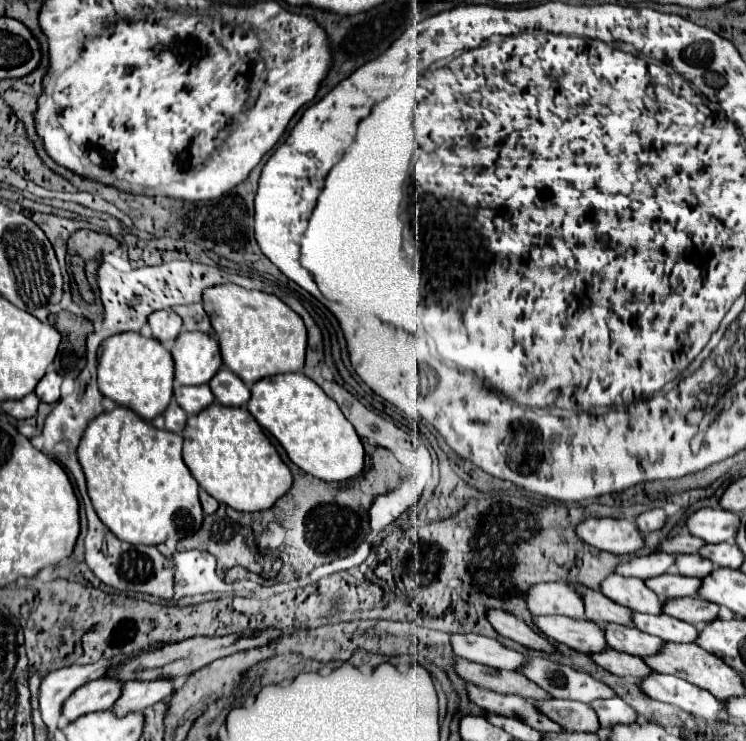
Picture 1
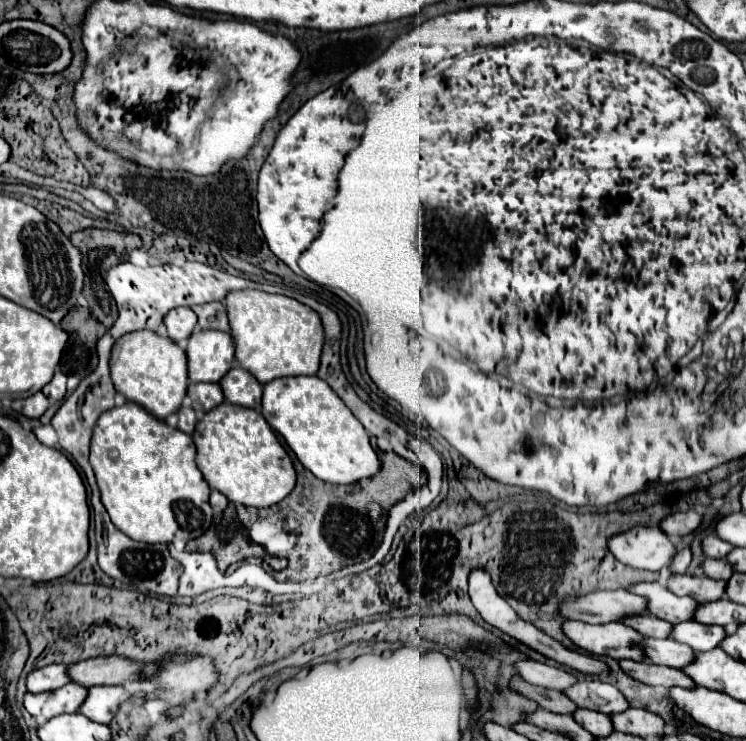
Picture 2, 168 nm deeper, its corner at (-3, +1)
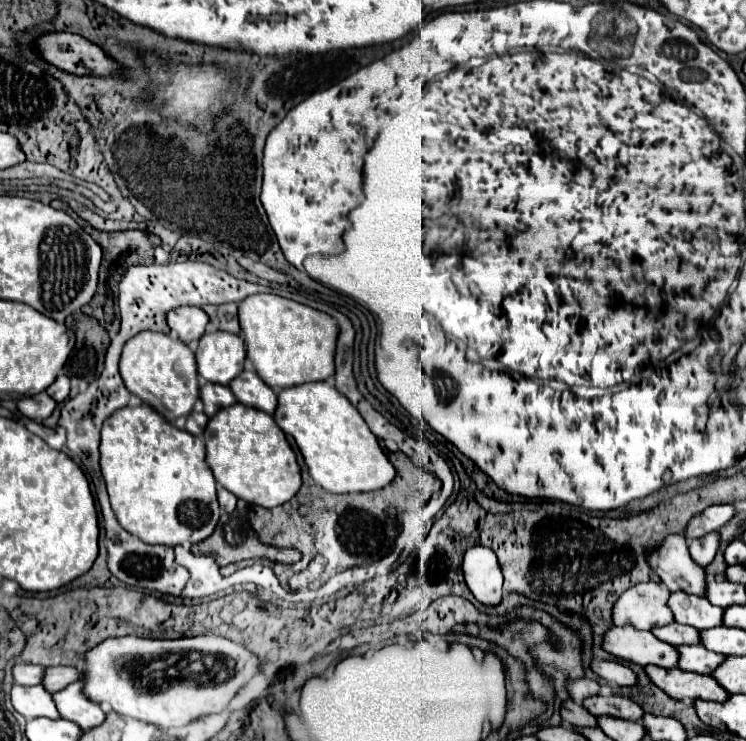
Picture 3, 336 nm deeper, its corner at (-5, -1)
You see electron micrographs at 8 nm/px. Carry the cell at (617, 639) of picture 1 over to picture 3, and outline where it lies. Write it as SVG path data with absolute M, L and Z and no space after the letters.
M681 646L677 648L681 652L679 668L687 672L697 672L697 674L711 674L719 664L723 664L725 656L707 650L705 646Z

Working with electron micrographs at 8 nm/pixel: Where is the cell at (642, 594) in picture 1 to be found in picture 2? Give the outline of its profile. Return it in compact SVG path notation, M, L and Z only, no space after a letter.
M639 582L639 584L629 586L627 590L637 596L643 596L647 600L649 614L653 614L661 620L667 620L671 624L693 620L695 604L699 604L693 598L675 596L661 582Z

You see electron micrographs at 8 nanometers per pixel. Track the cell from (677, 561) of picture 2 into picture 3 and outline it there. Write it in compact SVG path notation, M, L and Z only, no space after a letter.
M709 532L701 538L693 538L689 550L691 550L691 556L697 564L709 566L717 554L719 544L721 544L721 532Z

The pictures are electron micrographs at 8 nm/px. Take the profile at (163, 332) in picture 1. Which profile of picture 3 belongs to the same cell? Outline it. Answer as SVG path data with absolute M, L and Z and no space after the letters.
M181 306L181 308L175 308L167 314L169 328L185 344L189 344L193 340L199 340L205 334L207 320L209 320L207 314L197 306Z

